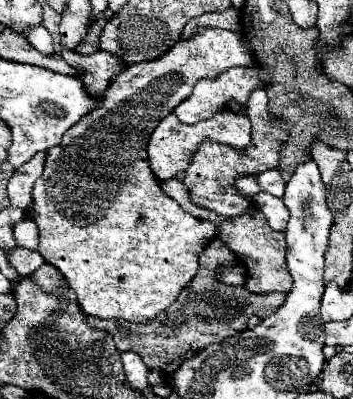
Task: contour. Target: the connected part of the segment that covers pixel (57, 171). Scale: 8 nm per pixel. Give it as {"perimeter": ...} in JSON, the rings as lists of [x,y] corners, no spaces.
{"perimeter":[[[200,27],[190,39],[178,41],[164,57],[126,67],[116,75],[102,95],[100,107],[82,117],[64,133],[62,143],[48,151],[44,173],[34,183],[32,203],[39,230],[38,253],[66,277],[86,315],[98,319],[118,317],[132,323],[150,321],[174,303],[196,275],[198,257],[218,235],[218,225],[192,217],[160,189],[148,165],[146,145],[158,121],[192,93],[196,81],[218,77],[236,65],[254,65],[248,41],[238,31]]]}

